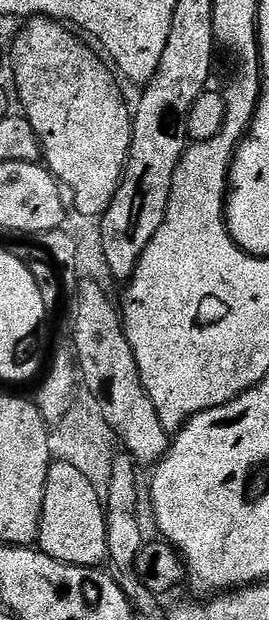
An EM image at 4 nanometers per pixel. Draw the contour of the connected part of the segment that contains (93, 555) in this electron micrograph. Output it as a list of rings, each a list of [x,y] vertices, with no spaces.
[[[66,472],[47,477],[37,546],[53,560],[70,566],[99,568],[108,561],[107,512],[103,510],[97,489],[89,484],[88,477]]]

